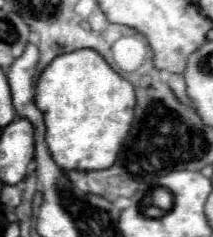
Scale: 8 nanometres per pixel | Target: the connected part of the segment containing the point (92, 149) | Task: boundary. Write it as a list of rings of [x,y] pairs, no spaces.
[[[90,48],[60,54],[36,82],[36,106],[44,114],[46,144],[64,170],[104,170],[116,162],[134,118],[134,88]]]

